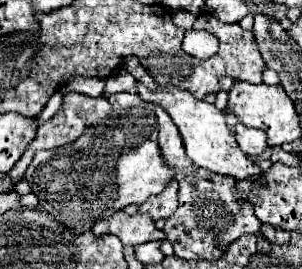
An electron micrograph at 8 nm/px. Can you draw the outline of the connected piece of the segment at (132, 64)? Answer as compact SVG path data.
M130 55L130 57L128 57L128 65L124 65L124 67L126 67L126 71L130 71L138 81L142 81L146 87L150 87L150 89L156 87L154 79L152 79L150 73L140 65L140 61L138 61L136 55Z

